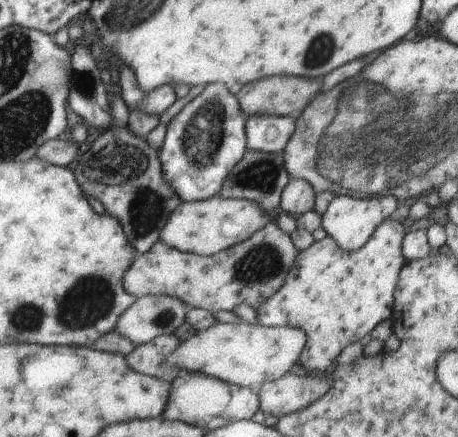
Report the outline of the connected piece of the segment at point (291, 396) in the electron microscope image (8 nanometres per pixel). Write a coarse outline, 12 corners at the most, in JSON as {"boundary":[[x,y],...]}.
{"boundary":[[292,370],[262,383],[260,409],[278,418],[332,388],[332,376]]}

